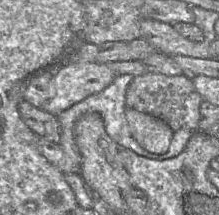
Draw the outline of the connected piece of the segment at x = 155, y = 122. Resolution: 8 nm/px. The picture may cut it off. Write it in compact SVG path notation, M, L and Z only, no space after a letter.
M126 107L125 113L130 131L143 149L160 155L169 150L174 131L168 124L135 109Z

